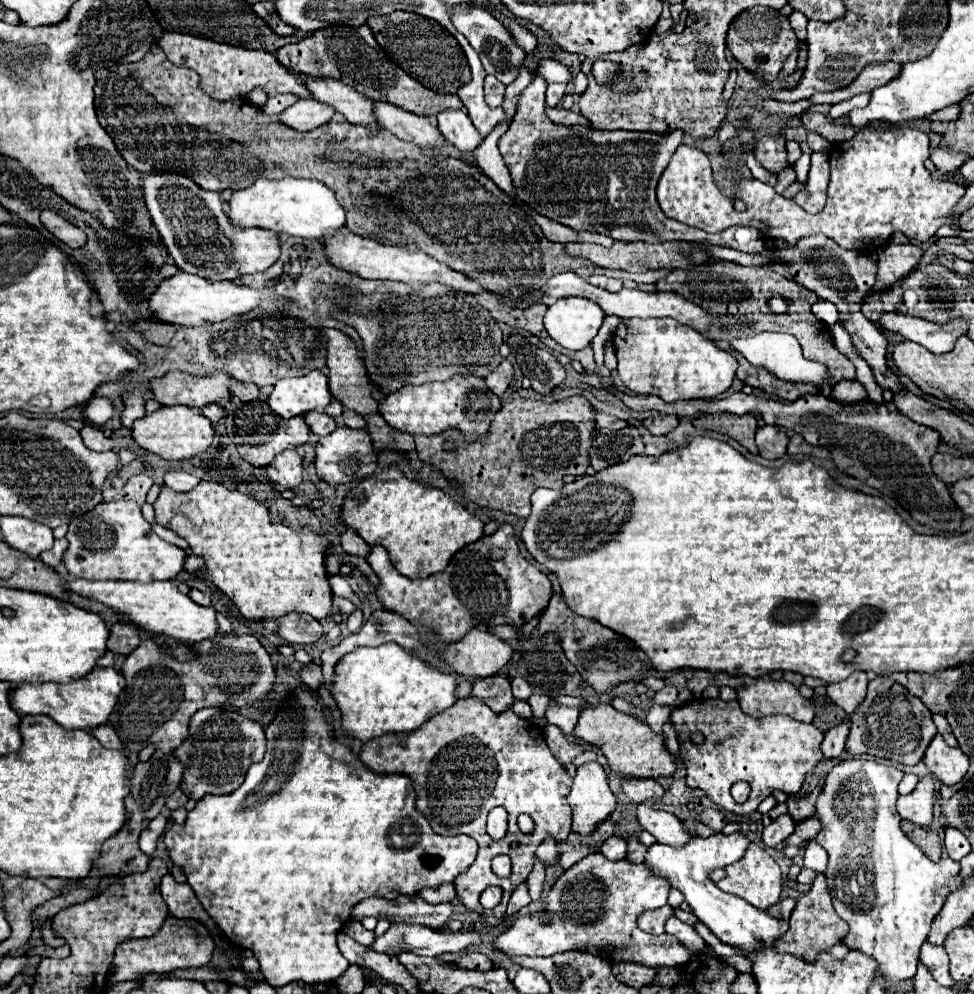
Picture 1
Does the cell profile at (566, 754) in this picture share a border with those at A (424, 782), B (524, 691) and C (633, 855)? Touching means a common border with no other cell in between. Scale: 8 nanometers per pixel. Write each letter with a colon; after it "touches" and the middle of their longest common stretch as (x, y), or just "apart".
A: touches (551, 750)
B: apart
C: apart

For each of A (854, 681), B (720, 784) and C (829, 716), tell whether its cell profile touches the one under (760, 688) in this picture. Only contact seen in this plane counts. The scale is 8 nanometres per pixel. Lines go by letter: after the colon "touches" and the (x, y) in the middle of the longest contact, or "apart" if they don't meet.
A: apart
B: touches (770, 714)
C: touches (814, 709)

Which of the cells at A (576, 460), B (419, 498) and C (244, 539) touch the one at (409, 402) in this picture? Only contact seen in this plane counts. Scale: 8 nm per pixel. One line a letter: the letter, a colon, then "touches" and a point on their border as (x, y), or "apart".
A: touches (460, 431)
B: apart
C: apart

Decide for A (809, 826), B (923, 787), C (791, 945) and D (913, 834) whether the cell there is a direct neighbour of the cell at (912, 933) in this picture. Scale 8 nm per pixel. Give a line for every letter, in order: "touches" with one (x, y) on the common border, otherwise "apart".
A: touches (820, 823)
B: touches (896, 809)
C: touches (835, 909)
D: touches (917, 845)

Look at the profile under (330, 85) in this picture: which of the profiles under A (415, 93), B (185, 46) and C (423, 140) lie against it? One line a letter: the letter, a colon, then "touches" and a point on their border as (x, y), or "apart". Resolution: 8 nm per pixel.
A: touches (337, 80)
B: touches (303, 84)
C: touches (373, 113)

